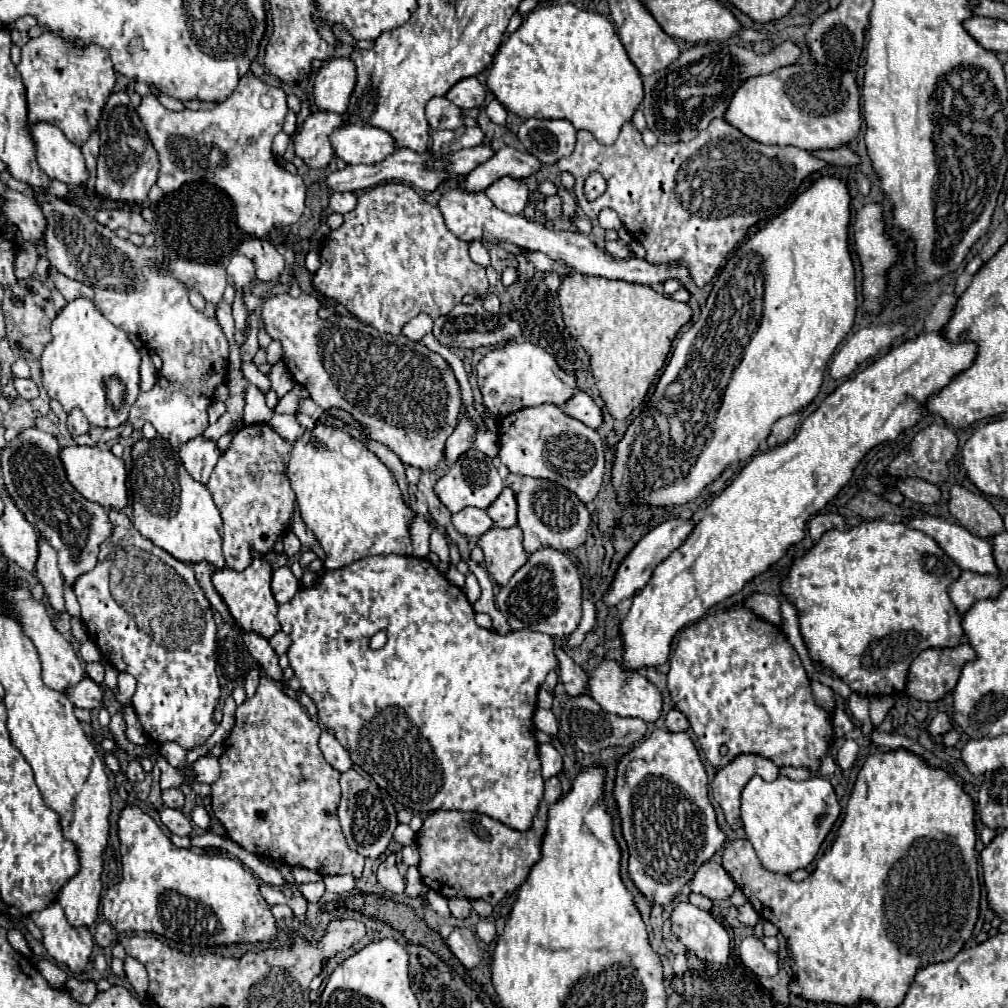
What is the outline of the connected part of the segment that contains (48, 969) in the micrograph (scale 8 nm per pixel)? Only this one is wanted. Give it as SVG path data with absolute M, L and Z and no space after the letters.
M40 959L40 961L38 961L38 971L40 971L40 975L42 975L54 989L62 989L62 985L64 985L66 979L68 979L66 971L62 971L56 963L52 963L52 961L48 961L48 959Z

